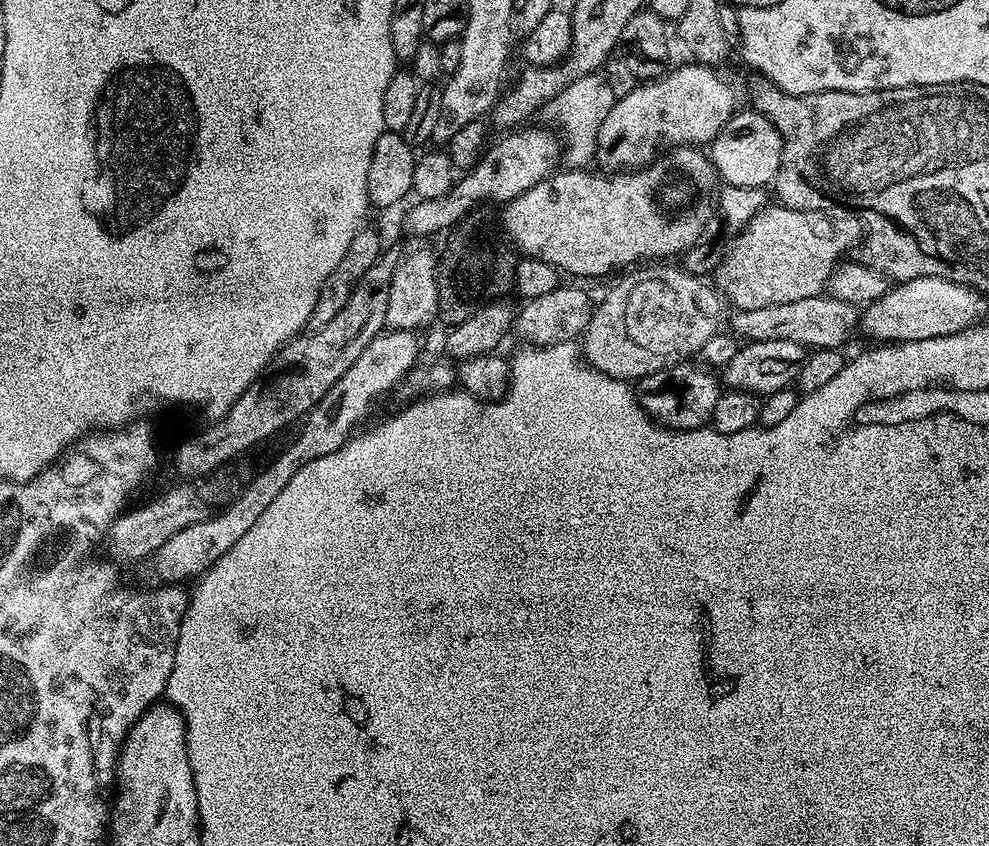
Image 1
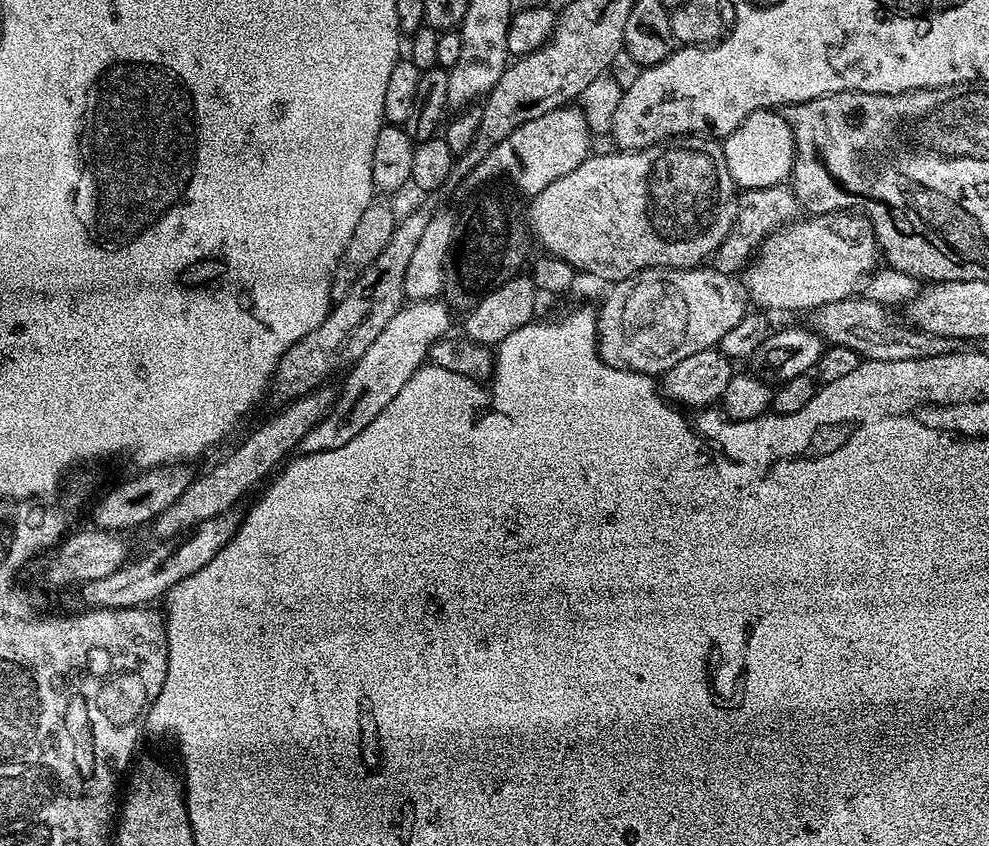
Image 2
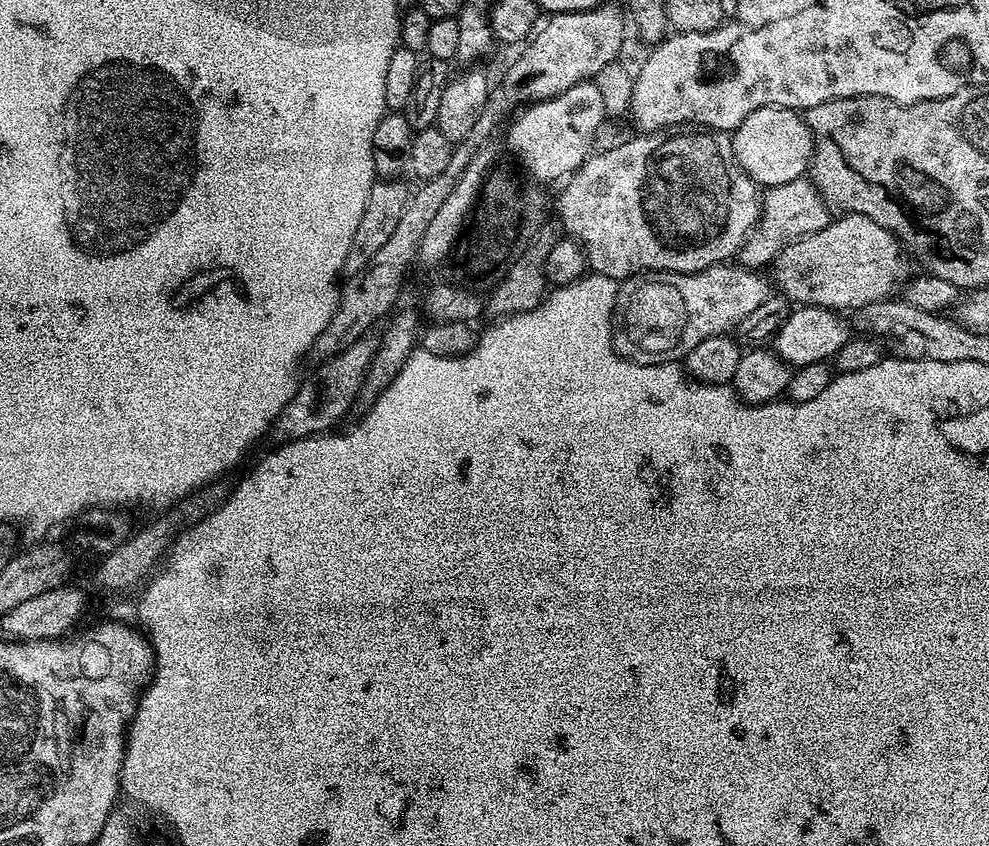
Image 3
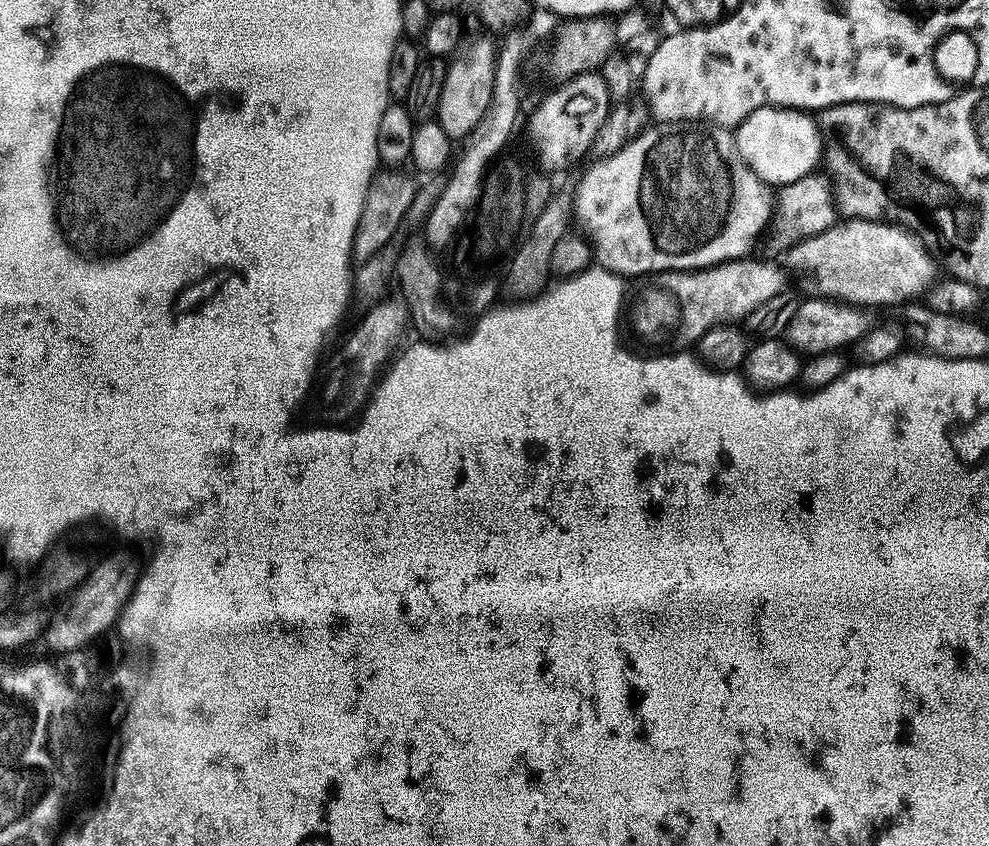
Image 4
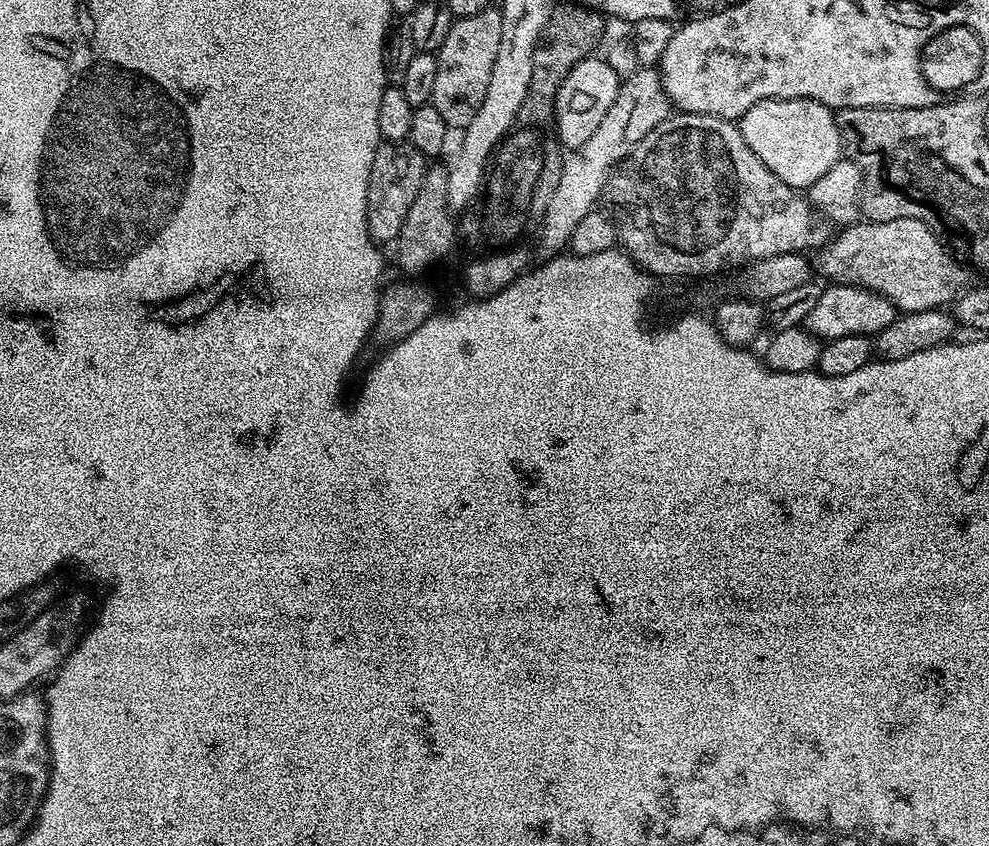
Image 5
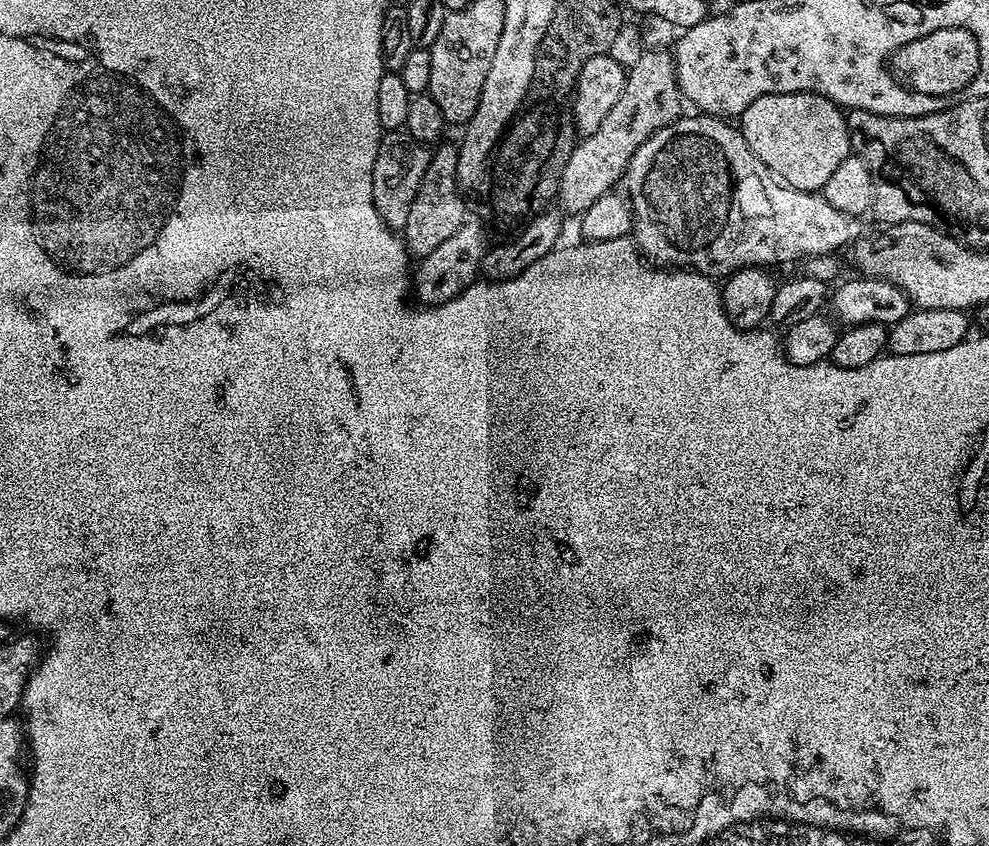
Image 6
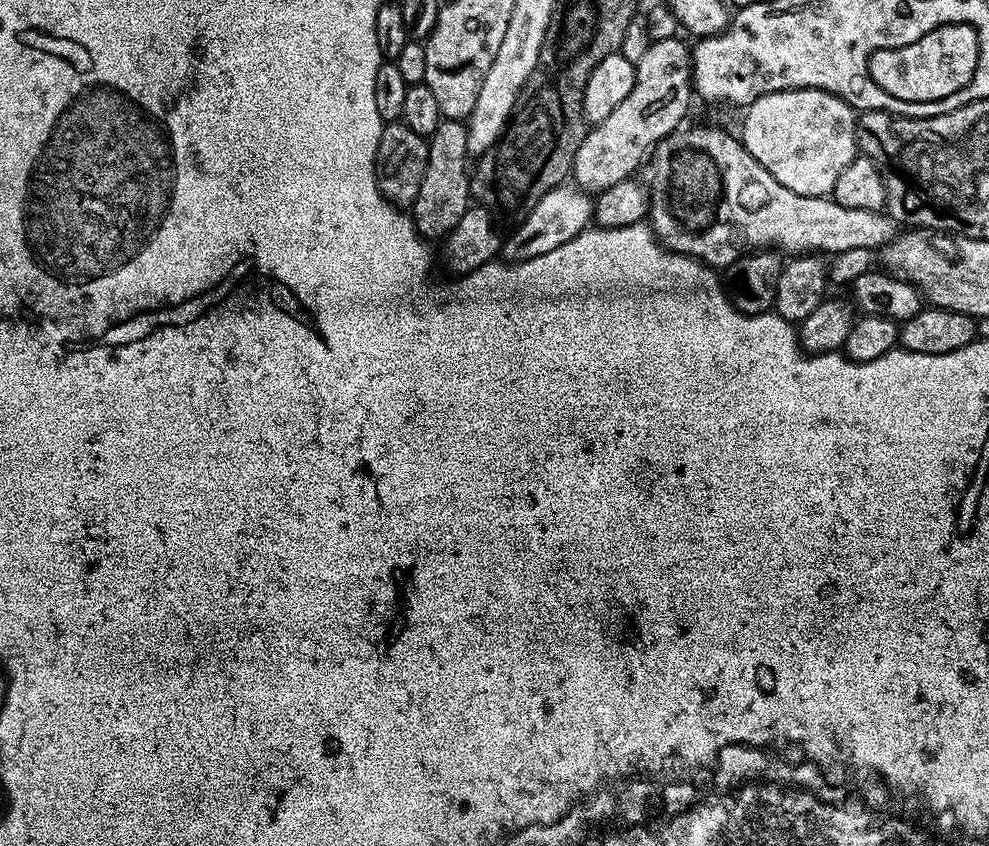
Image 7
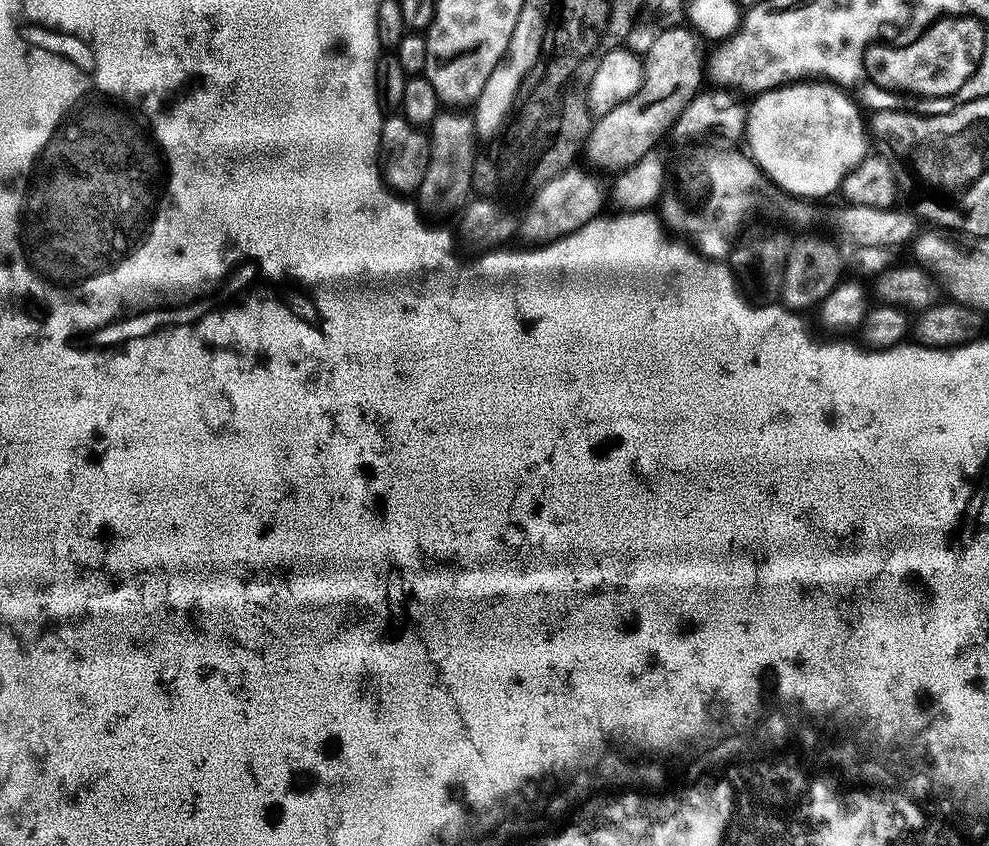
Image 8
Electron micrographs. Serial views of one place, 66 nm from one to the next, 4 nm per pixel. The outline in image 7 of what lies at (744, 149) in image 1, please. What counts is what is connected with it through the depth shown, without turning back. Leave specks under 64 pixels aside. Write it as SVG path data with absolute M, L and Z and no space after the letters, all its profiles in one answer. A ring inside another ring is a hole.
M791 88L788 92L766 94L762 98L758 98L753 104L747 105L745 112L748 113L744 116L744 133L742 133L744 149L758 162L762 162L762 166L766 166L766 170L770 170L770 174L774 174L774 178L778 178L778 182L782 182L782 186L794 190L794 194L827 197L835 189L842 170L846 170L846 166L850 166L850 162L856 159L858 155L858 145L856 143L857 113L851 104L841 100L833 92L825 92L823 88Z

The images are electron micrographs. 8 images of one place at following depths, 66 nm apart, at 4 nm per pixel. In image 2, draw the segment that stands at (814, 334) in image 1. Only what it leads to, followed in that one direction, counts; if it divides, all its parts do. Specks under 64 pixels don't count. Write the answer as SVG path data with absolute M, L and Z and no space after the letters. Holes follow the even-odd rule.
M863 295L847 296L844 300L830 302L810 312L810 327L829 345L849 347L858 356L868 362L897 364L899 362L918 362L923 356L941 356L943 352L952 352L953 341L926 334L895 316L896 312L876 301L870 301Z

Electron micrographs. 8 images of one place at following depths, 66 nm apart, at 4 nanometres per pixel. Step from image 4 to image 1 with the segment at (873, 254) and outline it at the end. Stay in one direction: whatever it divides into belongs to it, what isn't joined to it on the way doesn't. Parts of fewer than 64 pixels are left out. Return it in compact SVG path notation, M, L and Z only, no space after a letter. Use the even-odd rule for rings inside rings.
M779 202L773 203L771 206L763 207L761 211L742 228L742 231L739 233L741 236L737 238L736 245L723 253L723 260L714 273L714 284L720 295L724 297L725 301L727 301L731 307L733 304L733 309L741 312L745 312L746 310L762 310L762 306L782 306L782 302L798 302L798 298L814 298L815 296L821 295L821 293L829 287L829 280L832 276L832 272L835 271L837 265L849 255L847 252L850 251L852 247L855 249L857 245L861 243L862 237L866 232L866 228L860 225L860 220L856 217L859 215L844 214L848 216L832 217L827 216L828 214L829 213L824 210L815 212L814 210L794 210L793 208L785 208L784 205Z

